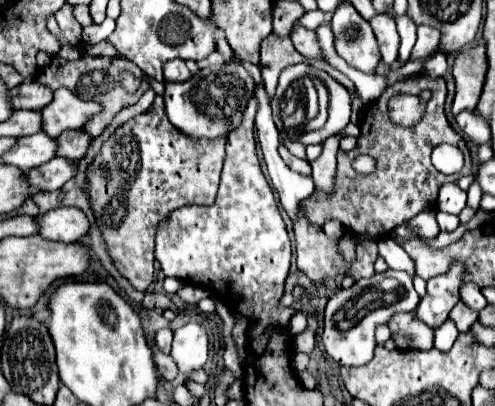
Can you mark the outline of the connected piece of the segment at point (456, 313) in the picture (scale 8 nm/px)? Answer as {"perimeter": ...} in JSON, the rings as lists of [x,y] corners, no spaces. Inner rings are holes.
{"perimeter":[[[460,300],[460,302],[452,308],[450,318],[456,322],[456,326],[458,326],[460,332],[466,332],[466,330],[468,330],[468,328],[478,320],[478,314],[476,314],[476,310],[464,306],[464,302]]]}

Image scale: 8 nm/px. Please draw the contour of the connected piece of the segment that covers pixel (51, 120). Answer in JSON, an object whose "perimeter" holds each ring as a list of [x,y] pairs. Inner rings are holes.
{"perimeter":[[[58,88],[54,100],[42,110],[44,114],[44,132],[52,138],[58,138],[64,130],[84,128],[84,124],[102,110],[98,102],[84,100],[72,94],[68,88]]]}

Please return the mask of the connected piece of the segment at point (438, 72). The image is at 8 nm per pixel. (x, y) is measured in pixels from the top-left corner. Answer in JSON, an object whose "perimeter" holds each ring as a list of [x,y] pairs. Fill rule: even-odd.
{"perimeter":[[[436,54],[432,60],[428,60],[426,62],[426,66],[424,66],[424,74],[428,76],[428,78],[440,78],[444,72],[446,72],[446,68],[448,68],[448,64],[446,64],[446,56],[444,54]]]}

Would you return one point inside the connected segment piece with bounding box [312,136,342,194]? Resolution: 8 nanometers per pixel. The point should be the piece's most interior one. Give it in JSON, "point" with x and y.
{"point":[324,169]}

